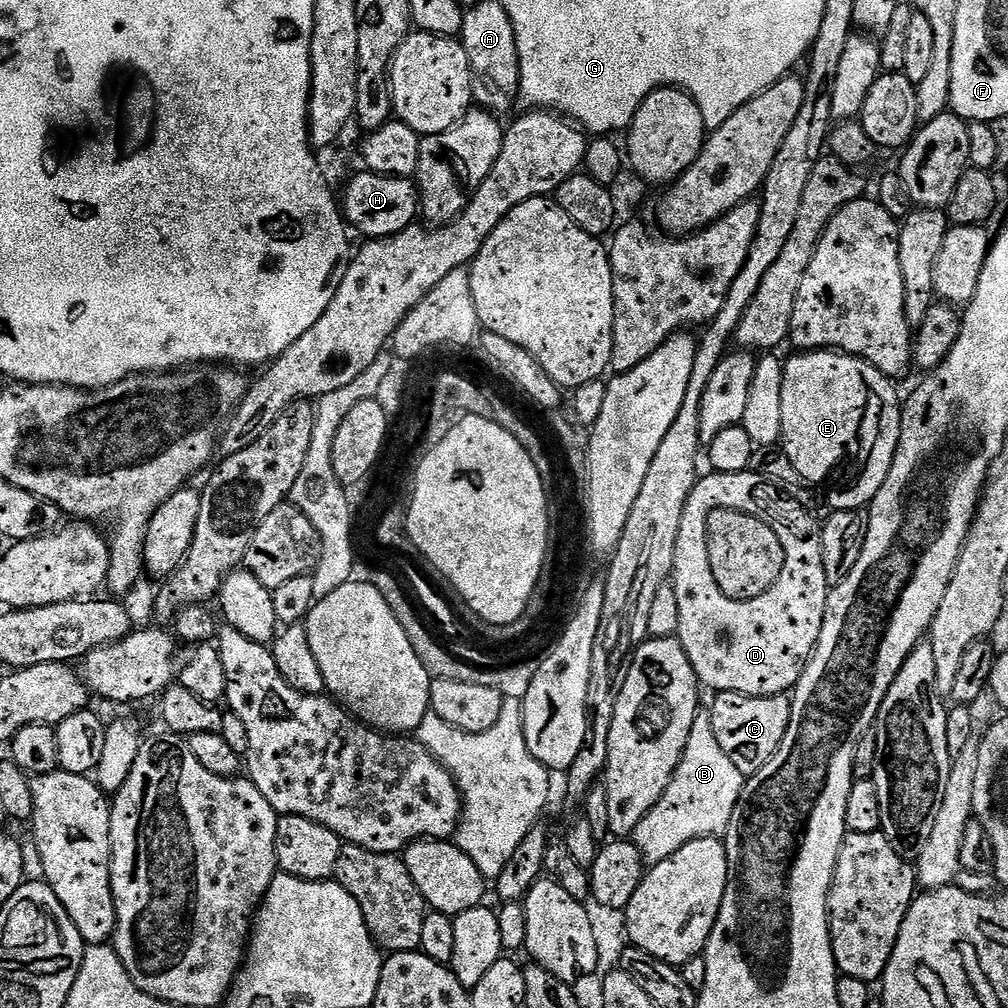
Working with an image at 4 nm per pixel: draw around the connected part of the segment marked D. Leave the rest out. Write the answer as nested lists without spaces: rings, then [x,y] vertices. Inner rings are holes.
[[[716,472],[705,478],[697,479],[694,490],[690,494],[690,498],[686,502],[686,510],[682,514],[682,522],[678,530],[678,542],[676,543],[676,557],[672,563],[672,575],[670,577],[671,583],[674,585],[680,597],[680,609],[678,610],[678,630],[676,636],[680,641],[682,650],[686,650],[686,658],[690,658],[690,666],[694,666],[694,674],[696,679],[700,681],[705,689],[712,688],[713,693],[718,692],[733,692],[734,694],[742,694],[743,696],[783,696],[791,693],[795,689],[796,683],[802,678],[804,668],[808,665],[808,659],[812,657],[812,652],[816,649],[818,638],[822,634],[822,622],[826,614],[826,606],[828,605],[828,593],[830,585],[826,578],[826,570],[822,562],[822,542],[820,541],[820,533],[822,531],[821,525],[816,524],[816,520],[799,504],[796,500],[791,500],[777,485],[773,484],[771,480],[763,480],[758,474],[749,472]],[[716,504],[732,505],[736,509],[745,512],[748,515],[757,516],[762,522],[766,522],[778,534],[779,540],[785,546],[786,550],[786,568],[782,570],[781,576],[774,582],[772,592],[762,597],[754,597],[749,601],[734,604],[732,600],[727,599],[721,595],[721,591],[716,588],[716,584],[711,581],[711,568],[709,561],[709,541],[712,531],[709,529],[711,521],[708,520],[708,512],[715,509]]]

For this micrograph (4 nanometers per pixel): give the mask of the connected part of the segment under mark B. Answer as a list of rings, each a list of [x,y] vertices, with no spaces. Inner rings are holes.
[[[711,711],[697,712],[694,726],[690,730],[690,738],[686,742],[686,750],[678,762],[676,773],[672,775],[672,781],[666,786],[664,797],[652,807],[650,814],[646,814],[646,818],[642,818],[642,822],[638,822],[638,826],[630,837],[632,843],[638,846],[645,861],[653,865],[670,858],[670,854],[682,850],[682,846],[698,838],[723,837],[730,826],[730,818],[738,806],[738,798],[744,789],[745,779],[746,777],[738,770],[738,766],[734,766],[734,762],[726,758],[726,750],[722,750],[718,738],[714,735]]]

